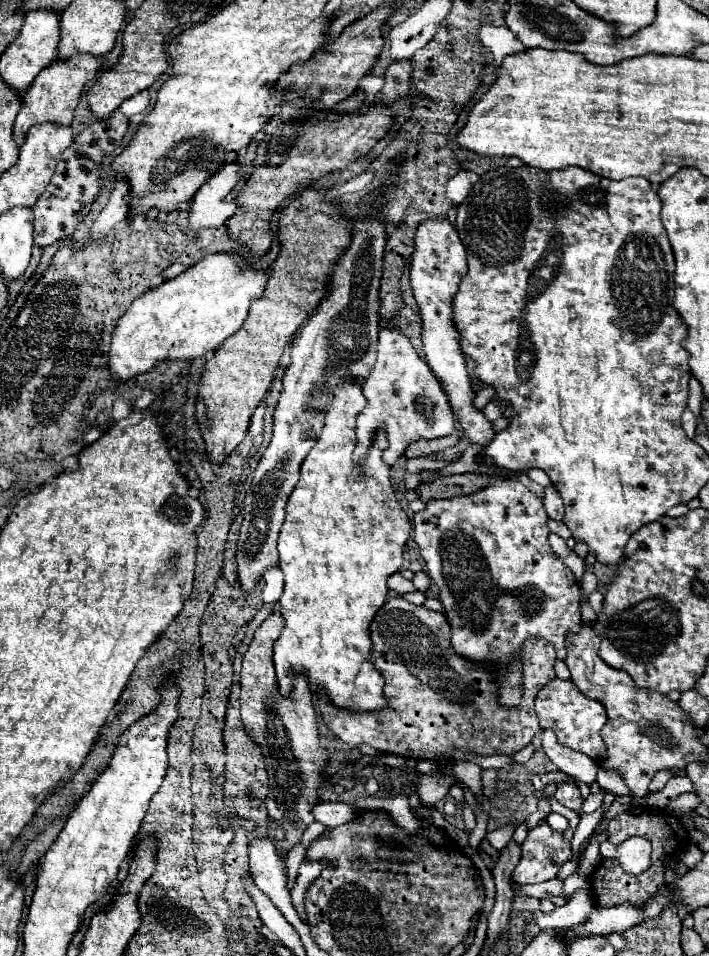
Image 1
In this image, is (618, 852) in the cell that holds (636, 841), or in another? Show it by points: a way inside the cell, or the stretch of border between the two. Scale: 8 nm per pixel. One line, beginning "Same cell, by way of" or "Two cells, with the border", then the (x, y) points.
Same cell, by way of (627, 850)

